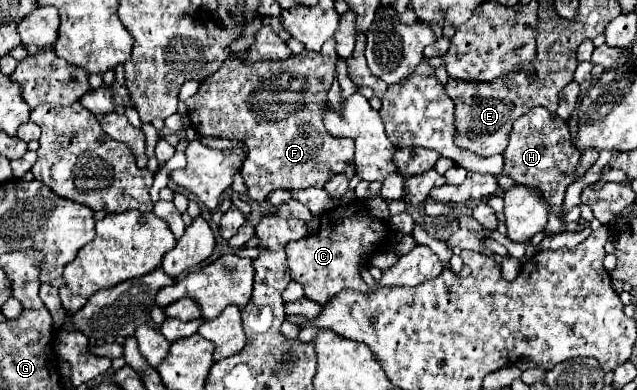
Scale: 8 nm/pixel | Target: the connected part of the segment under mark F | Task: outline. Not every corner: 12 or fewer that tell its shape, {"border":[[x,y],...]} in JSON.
{"border":[[333,38],[281,64],[229,60],[185,100],[245,144],[251,200],[353,178],[323,126]]}

